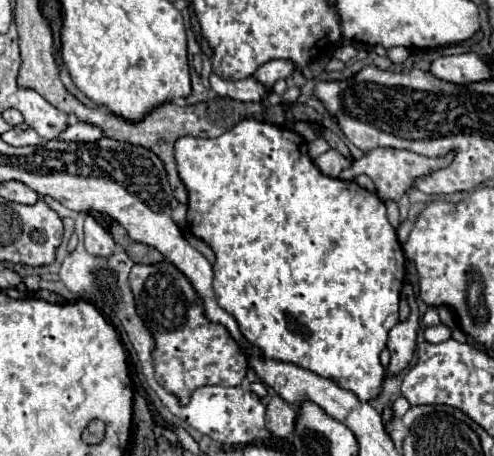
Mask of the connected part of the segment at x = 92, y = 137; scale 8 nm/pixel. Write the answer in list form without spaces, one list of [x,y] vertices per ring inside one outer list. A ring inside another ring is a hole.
[[[76,122],[68,126],[60,136],[60,140],[72,140],[72,142],[96,142],[102,138],[102,132],[86,122]]]

